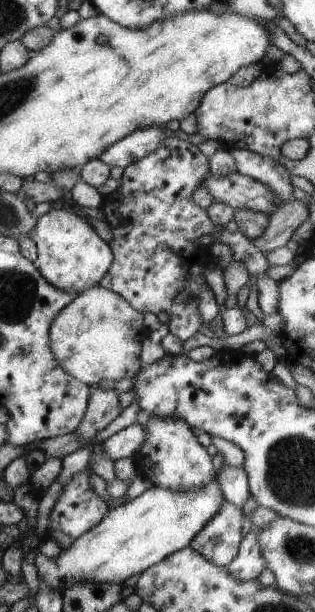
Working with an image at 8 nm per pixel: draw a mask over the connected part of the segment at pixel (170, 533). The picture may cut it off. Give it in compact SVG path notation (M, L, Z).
M222 454L212 456L214 476L206 485L186 491L151 485L137 498L108 509L95 526L80 534L67 548L61 549L56 557L47 557L35 548L34 565L39 582L59 593L79 581L122 584L129 576L141 574L168 554L186 547L224 501L216 481L222 464Z

